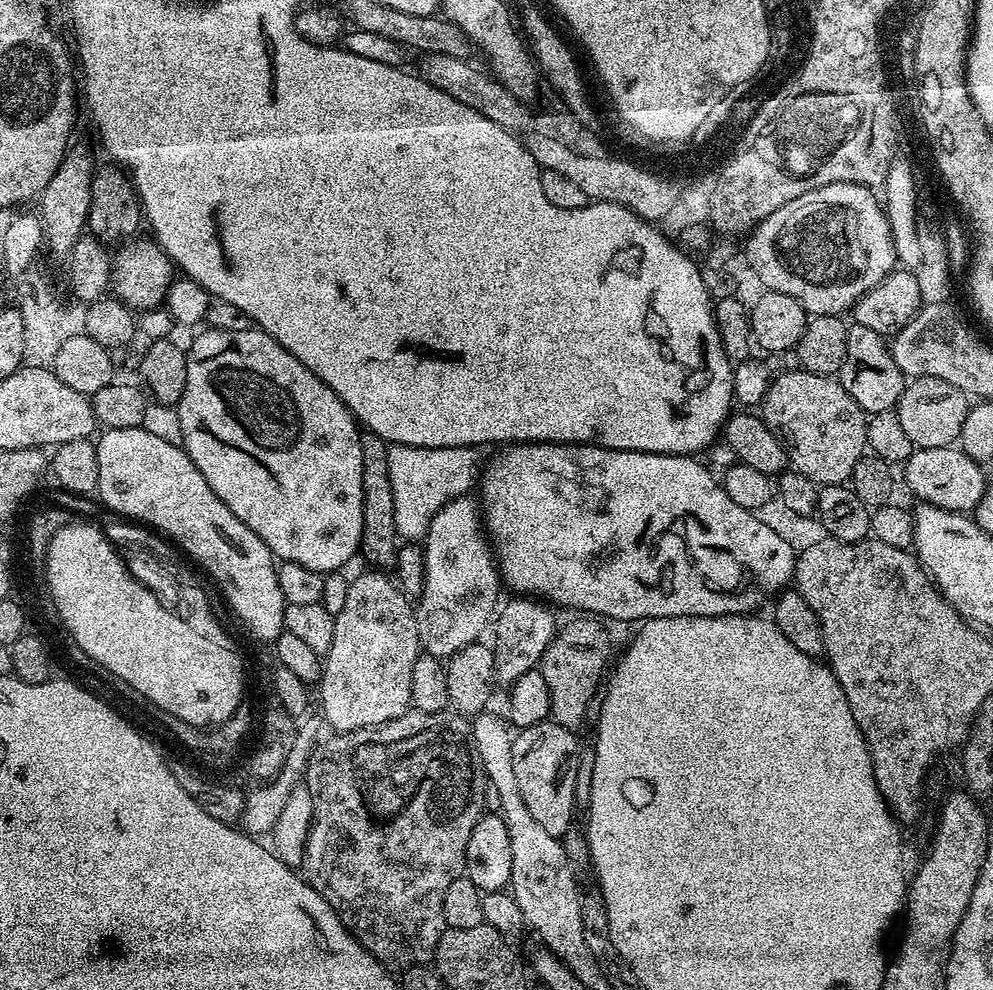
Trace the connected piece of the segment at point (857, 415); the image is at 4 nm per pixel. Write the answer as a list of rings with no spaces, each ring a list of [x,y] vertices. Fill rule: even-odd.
[[[803,370],[781,373],[766,390],[762,419],[782,442],[789,465],[818,486],[851,481],[854,466],[866,452],[868,416],[846,394],[839,379]]]

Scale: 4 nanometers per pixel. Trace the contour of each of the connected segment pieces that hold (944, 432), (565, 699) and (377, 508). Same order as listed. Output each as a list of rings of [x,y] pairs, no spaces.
[[[917,376],[905,383],[904,393],[894,411],[902,422],[902,430],[916,448],[947,448],[960,439],[962,424],[970,409],[970,398],[958,386],[942,382],[942,378]]]
[[[596,618],[576,619],[580,620],[572,620],[557,631],[538,665],[542,678],[546,678],[546,690],[550,690],[551,719],[573,730],[579,729],[579,724],[587,718],[588,707],[596,691],[597,696],[601,691],[605,679],[604,667],[608,664],[608,632],[603,628],[605,625]]]
[[[373,432],[360,433],[362,442],[362,542],[360,552],[376,570],[392,570],[396,566],[398,537],[394,526],[394,490],[390,490],[389,445]]]

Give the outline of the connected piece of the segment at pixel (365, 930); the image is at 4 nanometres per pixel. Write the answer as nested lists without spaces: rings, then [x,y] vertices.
[[[409,710],[390,722],[377,724],[375,728],[337,732],[329,737],[325,744],[317,743],[313,747],[312,756],[308,759],[308,767],[302,773],[303,783],[310,790],[310,798],[314,802],[312,829],[308,831],[308,845],[304,848],[302,875],[310,887],[336,911],[348,933],[379,964],[383,964],[389,970],[431,965],[436,955],[436,947],[446,927],[442,914],[442,898],[446,898],[446,886],[450,886],[450,882],[461,879],[465,875],[466,846],[470,842],[470,834],[474,834],[474,826],[486,812],[484,808],[486,777],[480,769],[480,756],[476,753],[469,721],[463,715],[453,714],[448,710],[438,713]]]

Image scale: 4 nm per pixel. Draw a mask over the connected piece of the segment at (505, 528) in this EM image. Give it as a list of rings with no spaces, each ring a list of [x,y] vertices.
[[[509,444],[501,447],[500,452],[492,460],[492,465],[485,467],[480,473],[478,481],[479,499],[482,501],[482,519],[487,535],[490,537],[490,543],[494,549],[494,555],[498,561],[500,575],[503,583],[513,588],[513,593],[523,594],[528,598],[539,598],[544,602],[551,602],[557,609],[560,608],[577,608],[577,613],[591,614],[596,618],[608,620],[636,620],[635,622],[643,622],[653,620],[654,618],[670,618],[671,616],[747,616],[755,613],[759,604],[764,604],[773,599],[777,594],[785,591],[793,583],[794,573],[796,570],[797,549],[792,549],[792,544],[784,536],[779,536],[770,525],[764,520],[759,520],[757,513],[751,508],[743,508],[738,506],[738,502],[734,502],[734,498],[730,498],[730,494],[726,494],[723,483],[719,479],[716,480],[699,464],[699,459],[692,456],[663,456],[662,454],[654,454],[653,452],[623,452],[617,448],[600,448],[597,444]]]

